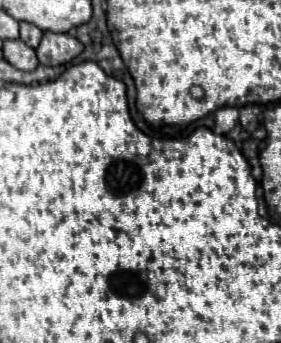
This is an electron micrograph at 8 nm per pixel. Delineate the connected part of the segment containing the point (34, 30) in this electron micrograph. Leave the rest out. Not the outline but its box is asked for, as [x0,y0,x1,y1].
[21,21,43,49]

